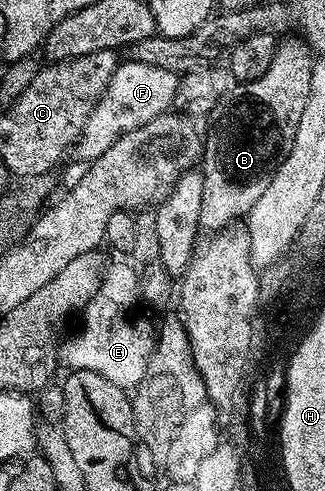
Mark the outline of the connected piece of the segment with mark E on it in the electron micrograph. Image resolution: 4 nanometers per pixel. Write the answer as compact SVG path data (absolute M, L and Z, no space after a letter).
M123 264L114 266L102 275L102 285L92 296L92 300L81 311L82 327L67 340L61 343L58 350L58 361L67 371L87 370L96 372L96 376L104 376L104 380L112 380L112 384L123 388L136 388L146 377L146 369L150 363L150 353L156 341L152 333L142 335L130 323L130 309L139 305L138 277L133 266Z

